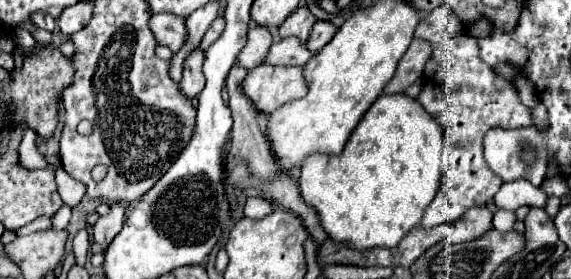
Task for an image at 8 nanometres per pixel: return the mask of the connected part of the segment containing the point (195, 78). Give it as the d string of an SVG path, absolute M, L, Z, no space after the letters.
M200 50L190 52L188 54L188 60L184 60L184 78L180 82L180 90L188 98L198 96L202 92L202 88L204 88L202 62L204 62L204 52L200 52Z

